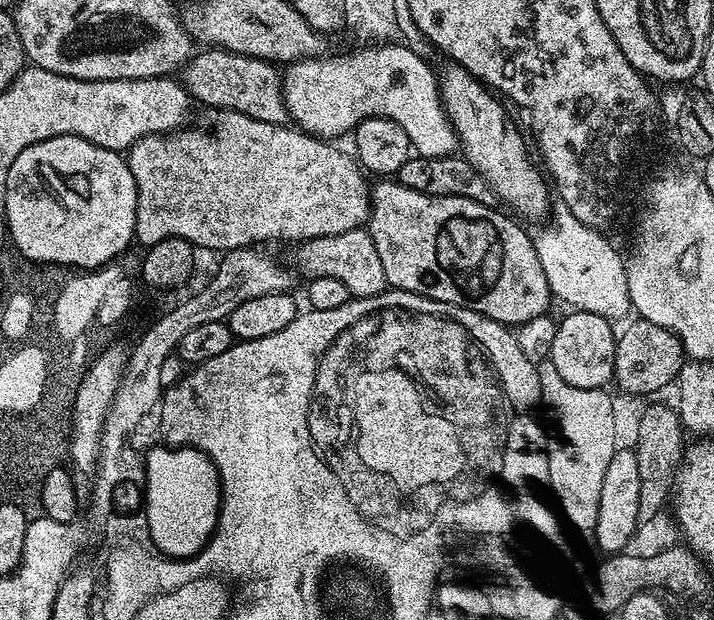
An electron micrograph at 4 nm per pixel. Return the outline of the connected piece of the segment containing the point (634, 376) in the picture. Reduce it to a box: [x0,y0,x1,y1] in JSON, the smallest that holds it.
[614,319,686,396]

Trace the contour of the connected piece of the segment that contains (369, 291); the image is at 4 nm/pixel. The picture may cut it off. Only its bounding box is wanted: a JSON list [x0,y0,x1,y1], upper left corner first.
[296,227,388,298]

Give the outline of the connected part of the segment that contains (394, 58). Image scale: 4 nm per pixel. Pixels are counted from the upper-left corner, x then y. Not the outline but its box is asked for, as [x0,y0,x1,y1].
[282,42,457,156]

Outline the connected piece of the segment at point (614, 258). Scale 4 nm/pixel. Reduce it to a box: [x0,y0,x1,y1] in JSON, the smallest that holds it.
[533,199,633,322]

